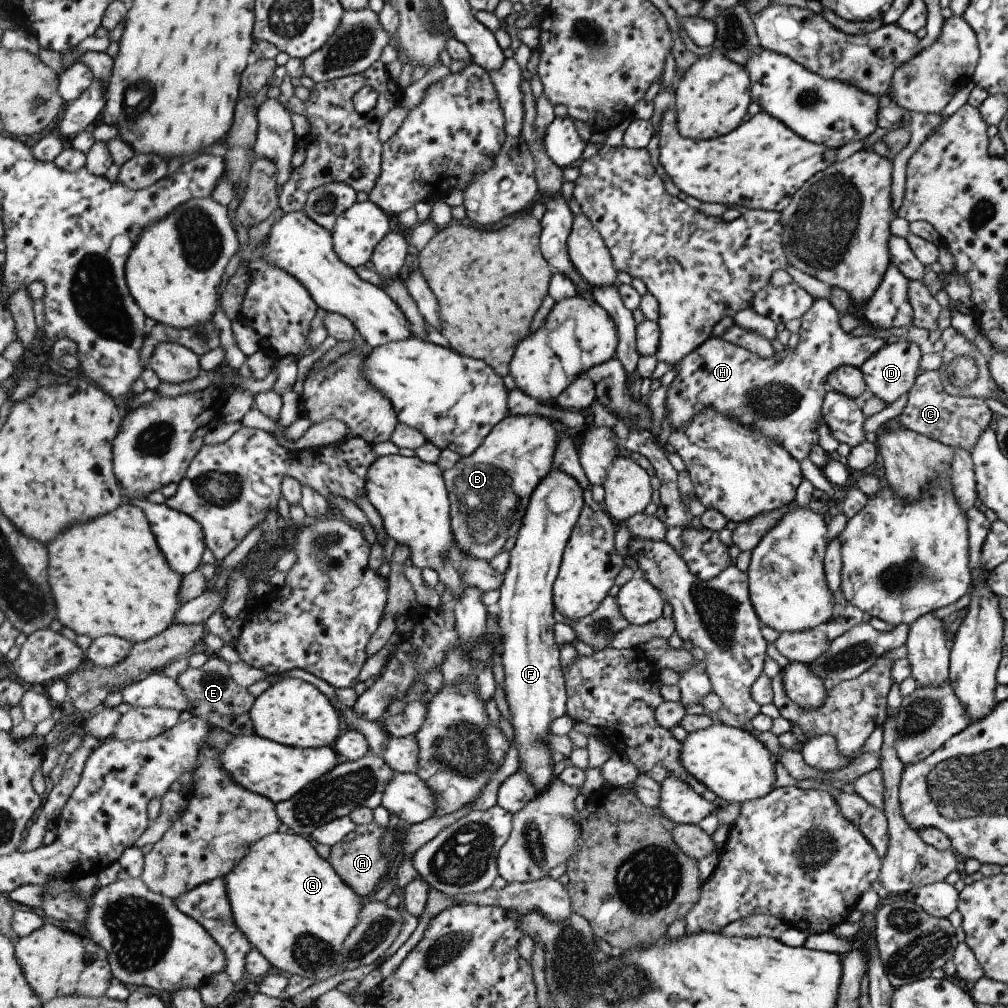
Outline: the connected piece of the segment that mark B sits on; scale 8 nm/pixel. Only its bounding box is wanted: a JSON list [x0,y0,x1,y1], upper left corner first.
[445,415,560,561]

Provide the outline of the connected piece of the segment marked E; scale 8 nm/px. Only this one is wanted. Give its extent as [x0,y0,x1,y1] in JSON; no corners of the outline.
[177,654,258,737]

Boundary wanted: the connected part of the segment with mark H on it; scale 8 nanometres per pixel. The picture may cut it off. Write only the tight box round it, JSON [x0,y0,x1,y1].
[664,299,883,462]

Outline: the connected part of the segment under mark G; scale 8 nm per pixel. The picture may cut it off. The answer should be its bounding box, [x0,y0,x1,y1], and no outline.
[225,830,368,982]

